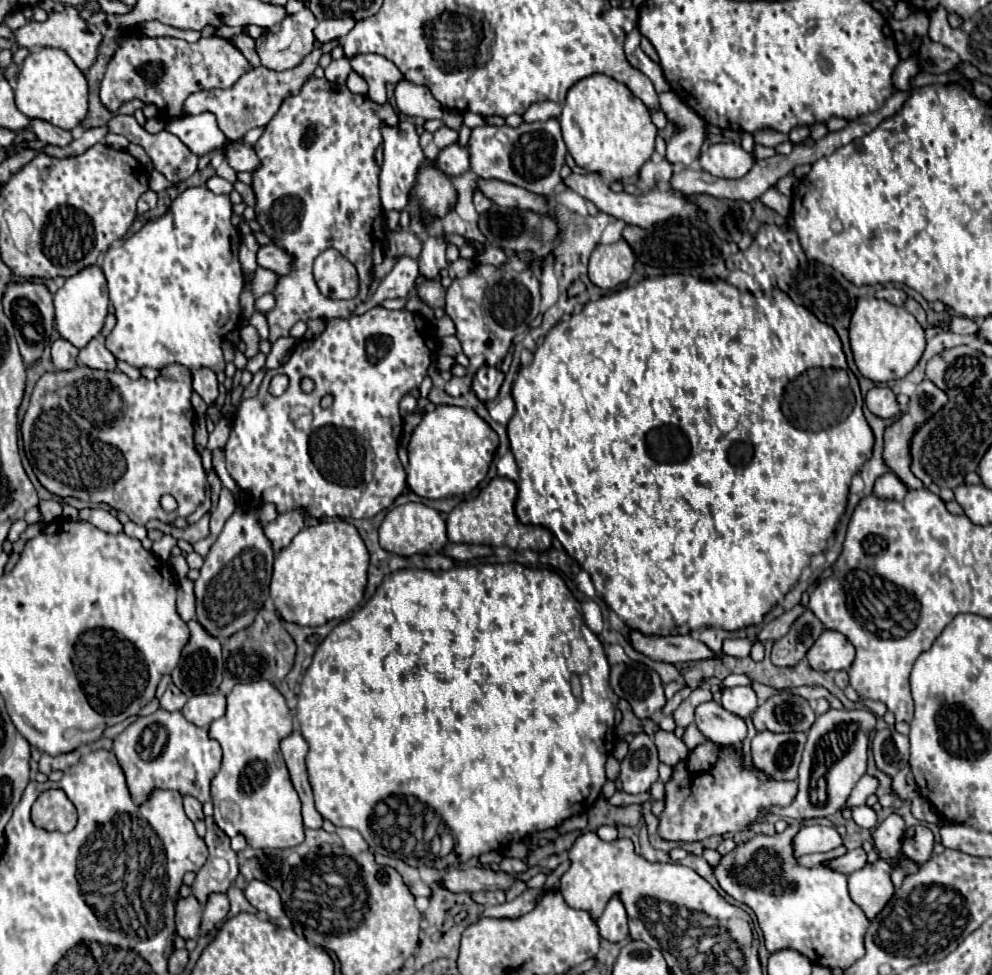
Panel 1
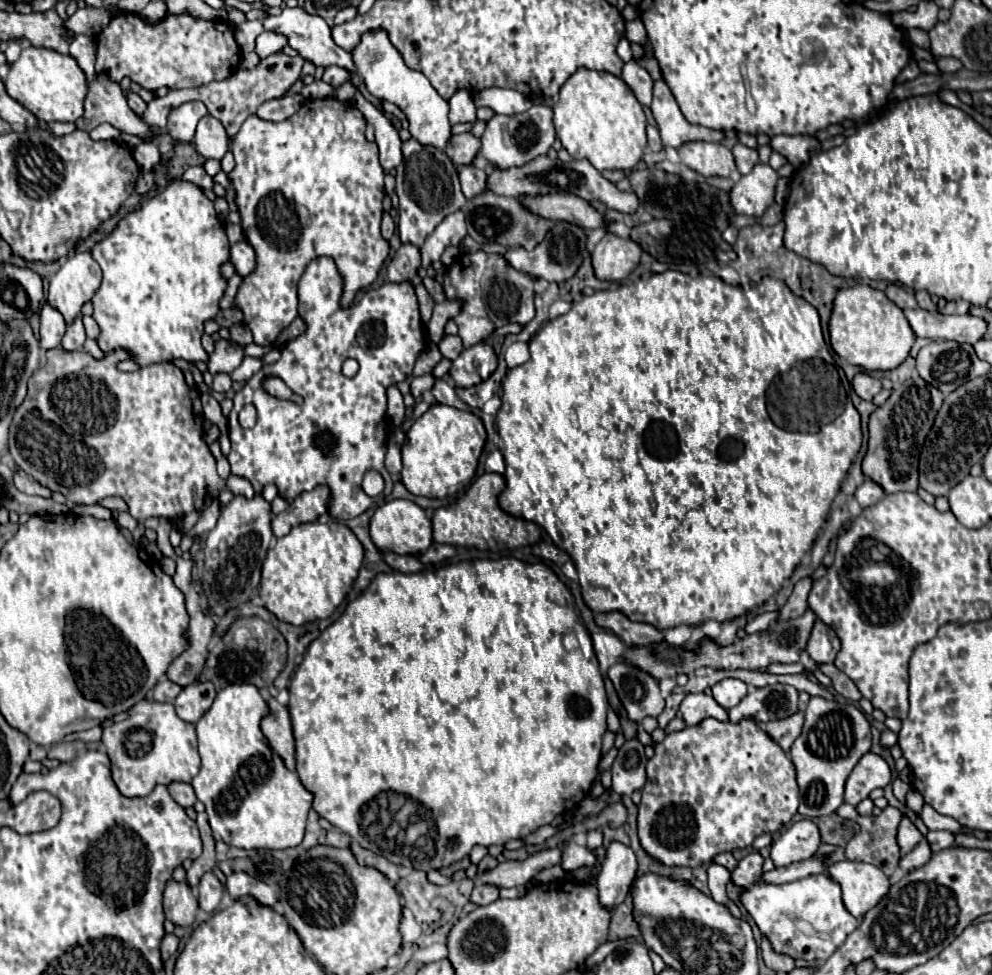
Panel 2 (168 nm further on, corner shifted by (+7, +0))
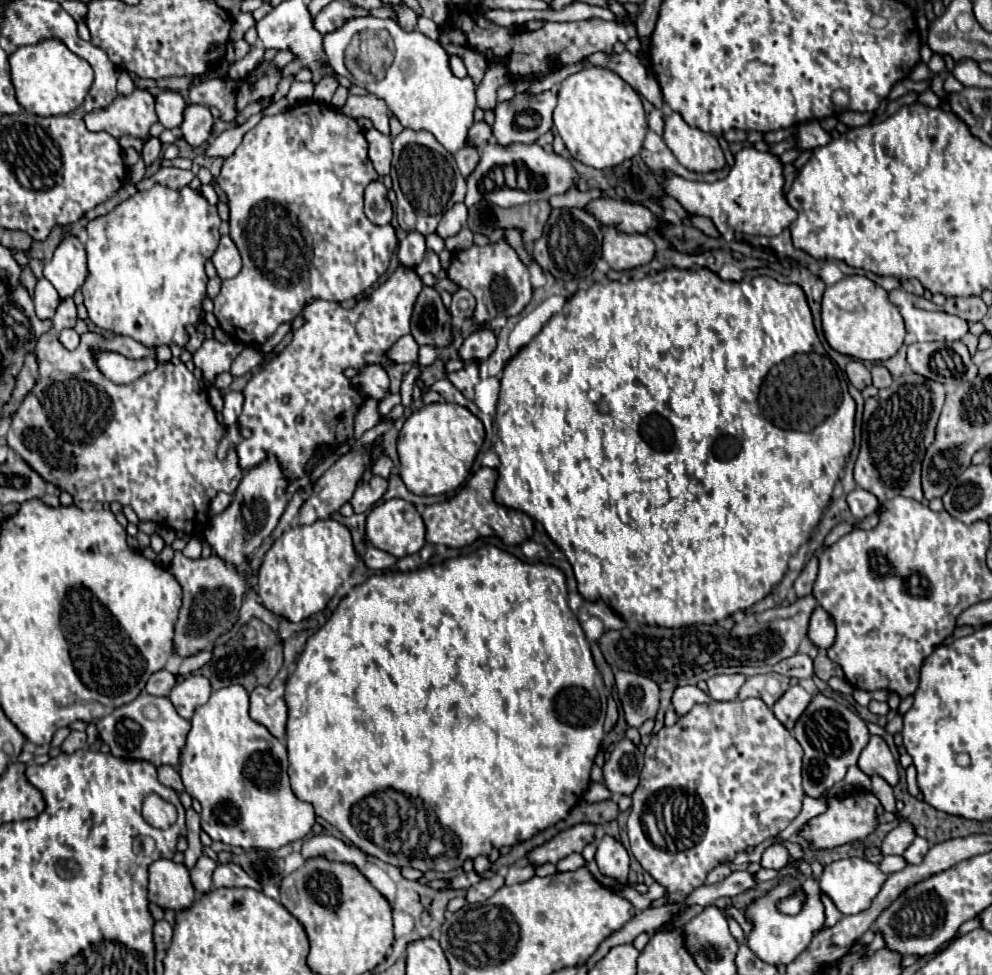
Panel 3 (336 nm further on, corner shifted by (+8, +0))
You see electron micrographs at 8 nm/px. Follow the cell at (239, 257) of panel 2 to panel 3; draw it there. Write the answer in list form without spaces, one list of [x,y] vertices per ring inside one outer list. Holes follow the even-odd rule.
[[[222,237],[220,245],[216,249],[216,253],[212,255],[212,263],[218,271],[218,277],[222,279],[230,279],[236,277],[240,273],[242,267],[242,257],[238,253],[238,247],[234,245],[234,241],[230,237]]]

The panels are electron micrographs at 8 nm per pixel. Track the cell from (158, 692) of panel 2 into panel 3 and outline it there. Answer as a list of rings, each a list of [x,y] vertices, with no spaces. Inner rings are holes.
[[[158,671],[156,675],[152,675],[152,679],[148,679],[146,683],[146,693],[150,695],[158,695],[158,697],[166,697],[172,687],[176,685],[176,677],[168,671]]]

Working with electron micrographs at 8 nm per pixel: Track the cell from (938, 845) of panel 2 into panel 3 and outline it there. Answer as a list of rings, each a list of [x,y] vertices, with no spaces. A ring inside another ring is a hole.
[[[916,837],[916,839],[914,839],[914,843],[906,849],[904,859],[906,859],[908,863],[916,865],[916,863],[920,863],[920,857],[928,853],[928,849],[930,849],[930,841],[928,841],[926,837]]]

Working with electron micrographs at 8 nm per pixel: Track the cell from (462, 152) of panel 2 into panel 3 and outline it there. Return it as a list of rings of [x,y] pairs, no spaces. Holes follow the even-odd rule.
[[[484,121],[474,123],[474,125],[470,127],[470,131],[468,131],[468,145],[484,147],[484,145],[490,141],[490,137],[492,137],[492,131],[490,131],[490,127],[488,127]]]

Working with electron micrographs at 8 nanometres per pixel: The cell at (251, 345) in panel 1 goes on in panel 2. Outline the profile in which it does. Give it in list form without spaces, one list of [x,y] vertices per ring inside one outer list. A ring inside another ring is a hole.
[[[217,339],[215,341],[215,351],[209,355],[207,361],[207,369],[211,375],[215,373],[231,373],[233,369],[237,369],[243,361],[245,353],[243,347],[225,339]]]

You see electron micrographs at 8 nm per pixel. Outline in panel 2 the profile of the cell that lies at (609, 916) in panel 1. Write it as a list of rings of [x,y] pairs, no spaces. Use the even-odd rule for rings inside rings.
[[[611,841],[607,845],[605,857],[599,869],[599,877],[597,877],[601,905],[613,909],[619,903],[623,903],[633,883],[635,871],[637,871],[637,859],[631,847],[619,841]]]

